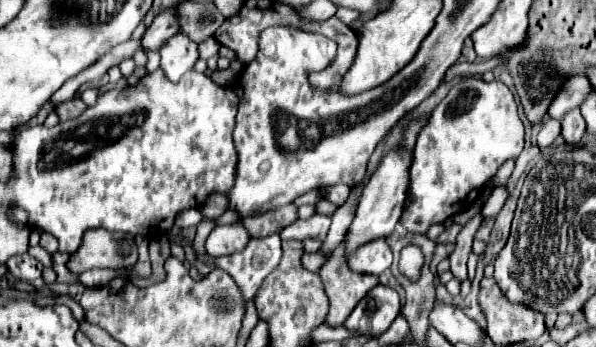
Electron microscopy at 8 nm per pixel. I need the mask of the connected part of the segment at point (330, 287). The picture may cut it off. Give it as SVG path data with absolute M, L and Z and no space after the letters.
M342 243L322 267L320 279L324 283L326 295L330 297L330 313L326 317L328 325L342 325L366 291L380 283L380 279L374 275L350 271L346 257L342 257Z

